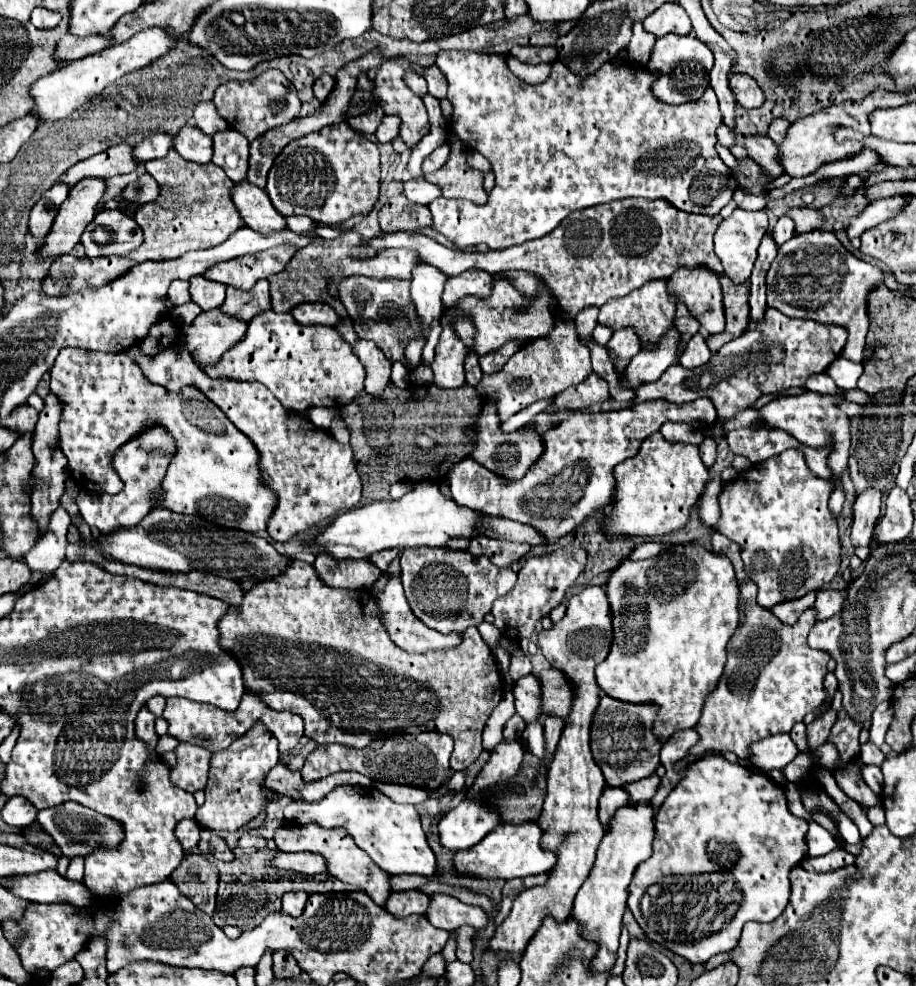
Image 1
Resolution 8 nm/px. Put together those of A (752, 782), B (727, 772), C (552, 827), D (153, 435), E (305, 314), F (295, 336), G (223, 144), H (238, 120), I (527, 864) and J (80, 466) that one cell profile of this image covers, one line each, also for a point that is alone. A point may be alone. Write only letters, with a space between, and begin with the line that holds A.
A B
C
D
E
F
G
H
I
J

